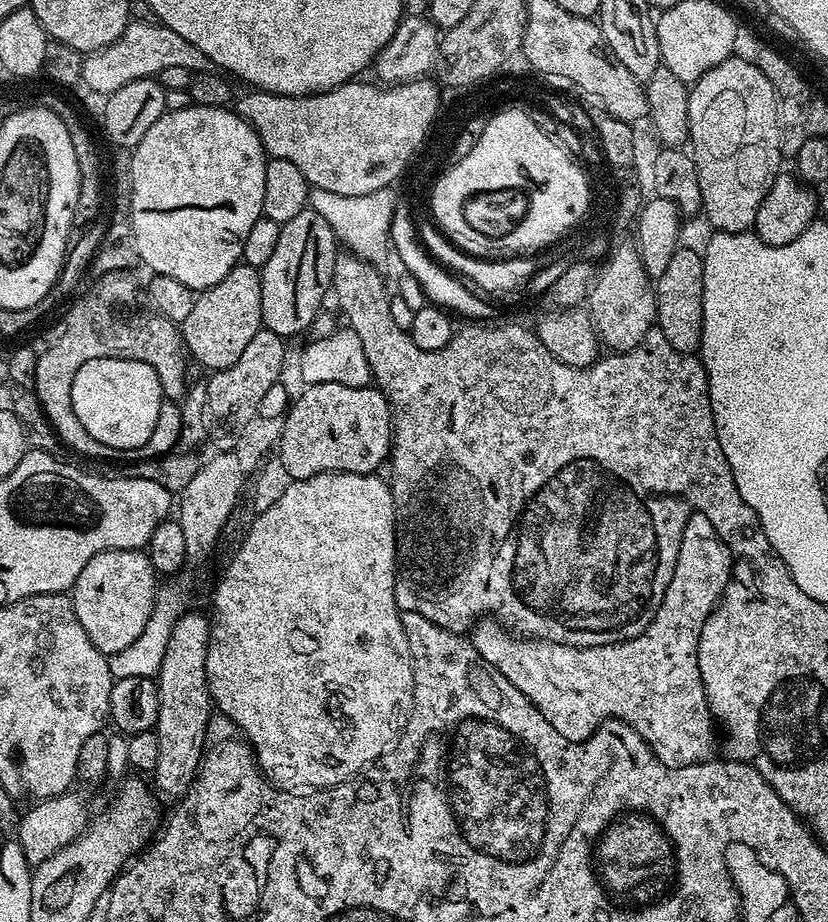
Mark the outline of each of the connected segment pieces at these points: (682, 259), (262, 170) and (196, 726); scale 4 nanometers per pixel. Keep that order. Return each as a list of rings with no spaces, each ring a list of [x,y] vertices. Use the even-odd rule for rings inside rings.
[[[687,246],[676,249],[676,253],[666,265],[666,271],[655,277],[656,324],[666,334],[666,342],[674,350],[696,354],[702,342],[702,322],[704,321],[704,257]]]
[[[193,104],[186,110],[165,111],[164,115],[146,130],[146,138],[138,142],[136,147],[131,149],[132,154],[132,239],[135,244],[139,263],[153,268],[151,271],[157,276],[169,276],[178,278],[182,286],[193,290],[203,290],[222,282],[226,274],[234,265],[241,263],[242,246],[246,242],[246,237],[250,235],[250,229],[254,227],[254,222],[258,222],[263,216],[262,194],[266,190],[266,166],[269,157],[266,155],[262,142],[258,134],[243,118],[231,107],[215,108],[214,106],[202,106]]]
[[[195,610],[185,612],[174,626],[174,634],[170,634],[170,646],[166,646],[166,658],[156,680],[158,714],[154,731],[158,734],[158,766],[154,788],[165,801],[176,802],[187,794],[206,755],[204,735],[208,732],[208,715],[214,712],[206,678],[206,650],[211,629],[205,613],[203,616]]]

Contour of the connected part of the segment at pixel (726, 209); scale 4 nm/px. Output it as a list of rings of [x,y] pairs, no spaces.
[[[731,55],[706,70],[691,85],[688,94],[688,140],[690,155],[698,170],[698,190],[702,190],[702,216],[705,216],[716,232],[746,232],[755,225],[758,206],[762,198],[770,194],[777,176],[781,175],[780,119],[776,113],[776,91],[774,86],[750,62]]]

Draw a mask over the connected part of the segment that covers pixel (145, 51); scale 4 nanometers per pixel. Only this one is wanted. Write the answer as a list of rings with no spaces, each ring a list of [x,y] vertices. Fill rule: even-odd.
[[[129,22],[126,30],[122,30],[113,44],[83,57],[81,81],[83,87],[88,87],[90,91],[107,94],[122,90],[126,82],[159,77],[160,72],[170,66],[182,66],[194,74],[207,72],[213,67],[210,58],[206,58],[206,54],[202,54],[198,46],[186,42],[186,38],[174,34],[174,30],[170,30],[165,24]]]

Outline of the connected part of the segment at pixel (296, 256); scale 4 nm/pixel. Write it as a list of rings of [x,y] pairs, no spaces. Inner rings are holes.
[[[312,207],[283,224],[270,262],[260,269],[263,327],[285,338],[307,333],[312,319],[325,307],[324,295],[329,295],[332,286],[337,255],[338,241],[330,222]]]

